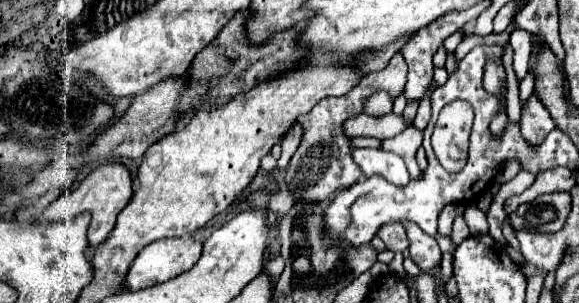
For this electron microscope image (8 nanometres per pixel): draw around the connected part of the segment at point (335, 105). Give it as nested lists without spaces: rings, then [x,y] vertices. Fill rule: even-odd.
[[[396,53],[390,59],[386,69],[364,77],[352,91],[348,91],[342,97],[322,99],[308,115],[302,115],[298,119],[304,129],[304,137],[302,137],[298,151],[292,155],[290,165],[286,167],[286,175],[284,175],[286,187],[296,203],[300,203],[300,201],[322,203],[338,189],[350,187],[352,183],[356,183],[360,179],[362,171],[360,171],[360,167],[356,167],[356,163],[352,159],[352,143],[350,143],[352,137],[348,137],[344,133],[342,125],[344,125],[344,121],[360,115],[364,111],[364,99],[376,91],[388,91],[388,95],[392,95],[392,99],[396,99],[404,91],[406,73],[408,73],[406,61],[400,53]]]

